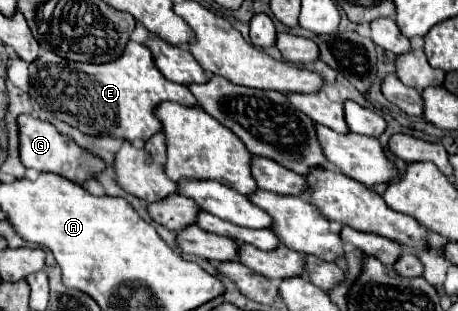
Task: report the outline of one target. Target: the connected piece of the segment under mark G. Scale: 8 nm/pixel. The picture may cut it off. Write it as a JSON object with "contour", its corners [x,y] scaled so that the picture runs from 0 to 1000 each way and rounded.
{"contour":[[[41,370],[37,383],[41,408],[41,505],[55,537],[72,537],[81,550],[111,550],[124,563],[138,563],[164,588],[181,588],[194,569],[207,569],[225,550],[225,518],[199,498],[194,486],[164,466],[155,447],[138,441],[111,395],[76,383],[68,370]]]}

